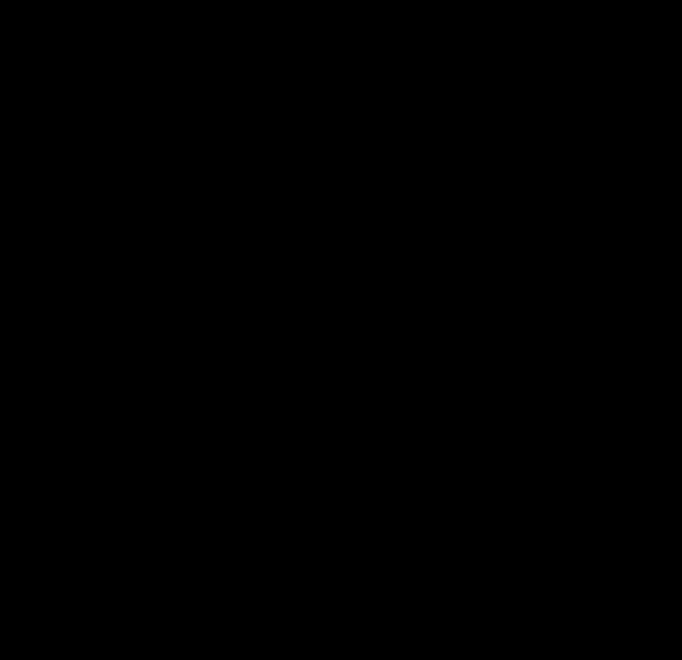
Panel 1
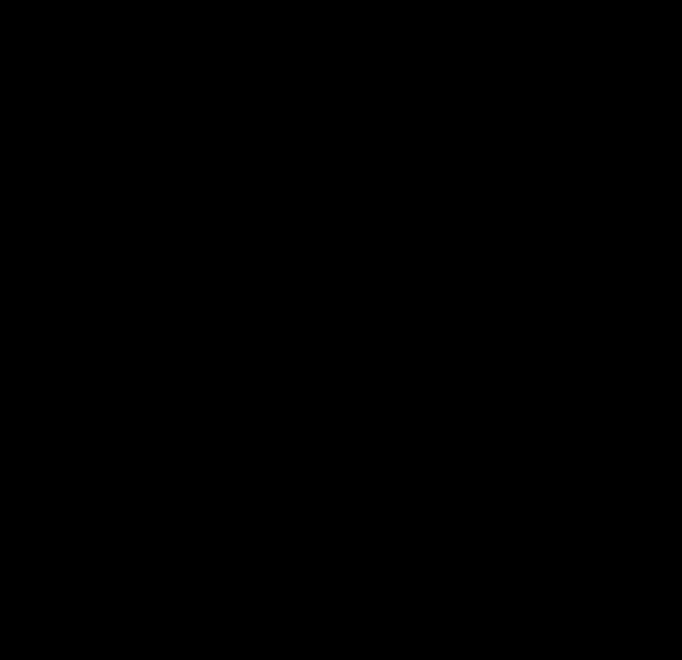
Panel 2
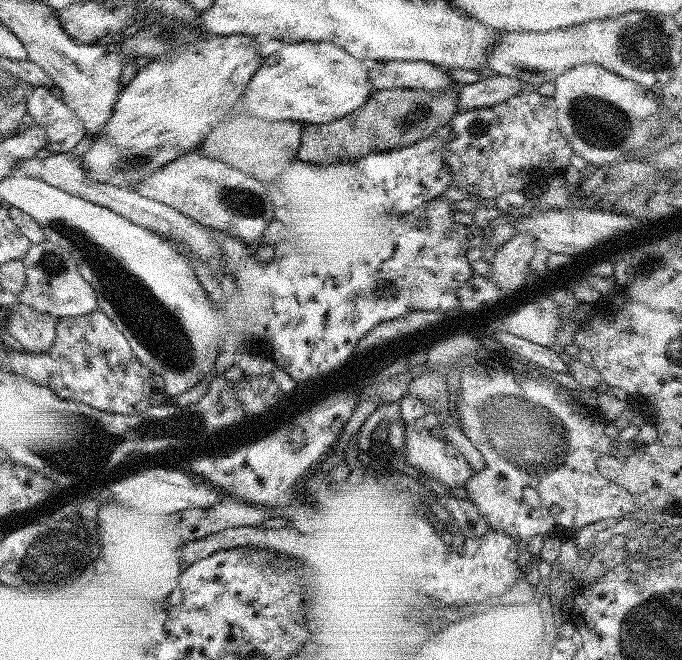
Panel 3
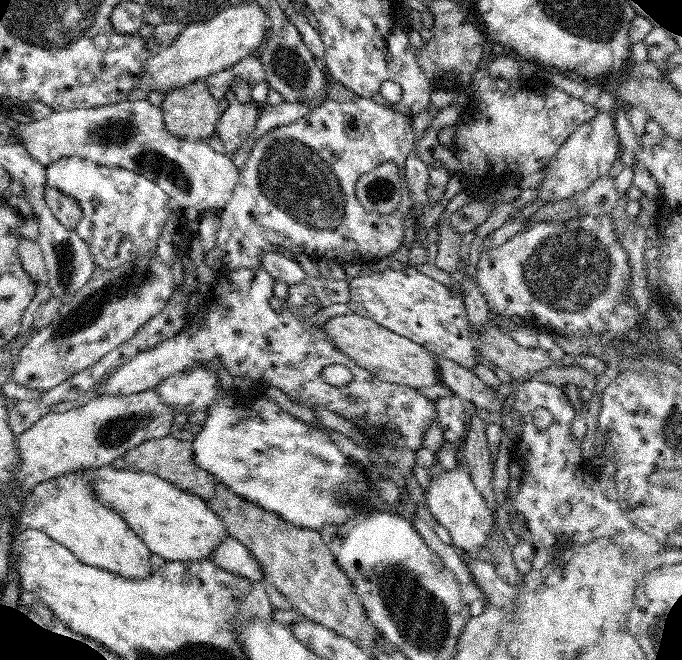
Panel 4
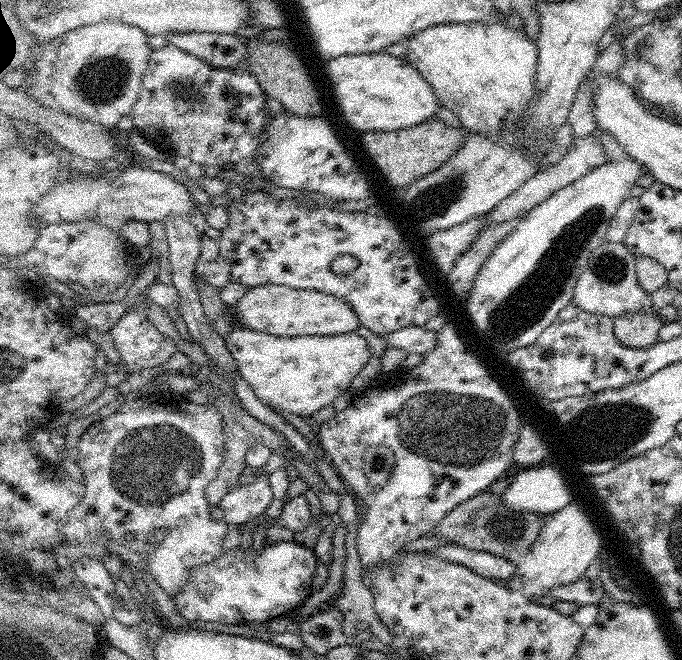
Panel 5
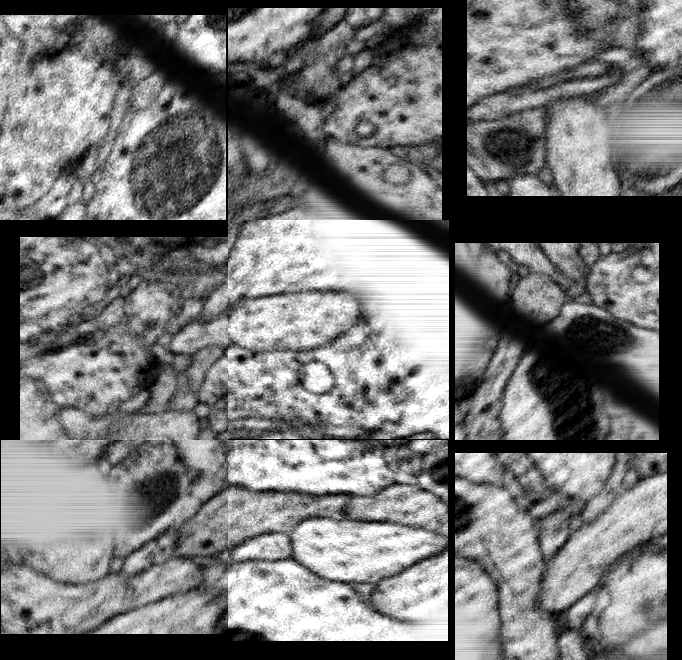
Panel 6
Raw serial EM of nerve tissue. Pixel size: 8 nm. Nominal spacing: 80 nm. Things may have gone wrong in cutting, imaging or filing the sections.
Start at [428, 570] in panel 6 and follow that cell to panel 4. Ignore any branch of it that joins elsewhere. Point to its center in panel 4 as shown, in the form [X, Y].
[63, 508]

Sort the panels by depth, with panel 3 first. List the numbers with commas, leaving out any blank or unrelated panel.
3, 5, 6, 4

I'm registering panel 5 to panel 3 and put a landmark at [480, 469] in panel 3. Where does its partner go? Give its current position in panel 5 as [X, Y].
[207, 503]

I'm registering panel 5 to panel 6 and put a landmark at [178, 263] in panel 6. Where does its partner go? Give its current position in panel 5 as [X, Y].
[164, 383]

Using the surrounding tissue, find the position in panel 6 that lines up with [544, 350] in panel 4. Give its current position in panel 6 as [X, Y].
[174, 262]

